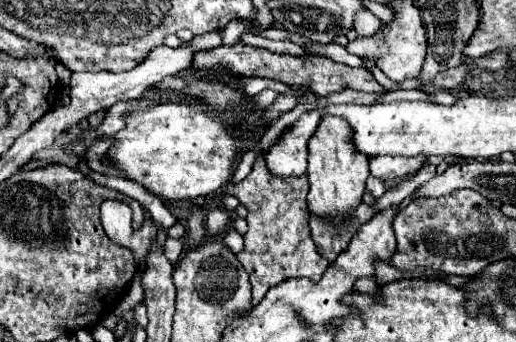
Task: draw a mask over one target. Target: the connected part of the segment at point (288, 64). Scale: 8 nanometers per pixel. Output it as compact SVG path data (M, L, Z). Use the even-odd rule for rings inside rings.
M235 44L235 46L217 46L213 50L205 50L193 58L195 68L213 68L213 66L225 66L233 74L239 76L263 76L263 78L273 78L279 80L287 86L299 84L307 86L315 96L327 96L331 92L339 92L345 88L353 90L363 90L363 92L377 92L383 90L379 82L375 82L373 74L367 72L365 68L349 68L343 64L333 62L331 58L325 58L321 54L307 54L307 56L293 56L293 54L275 54L265 48L255 48L255 46L245 46L245 44Z

